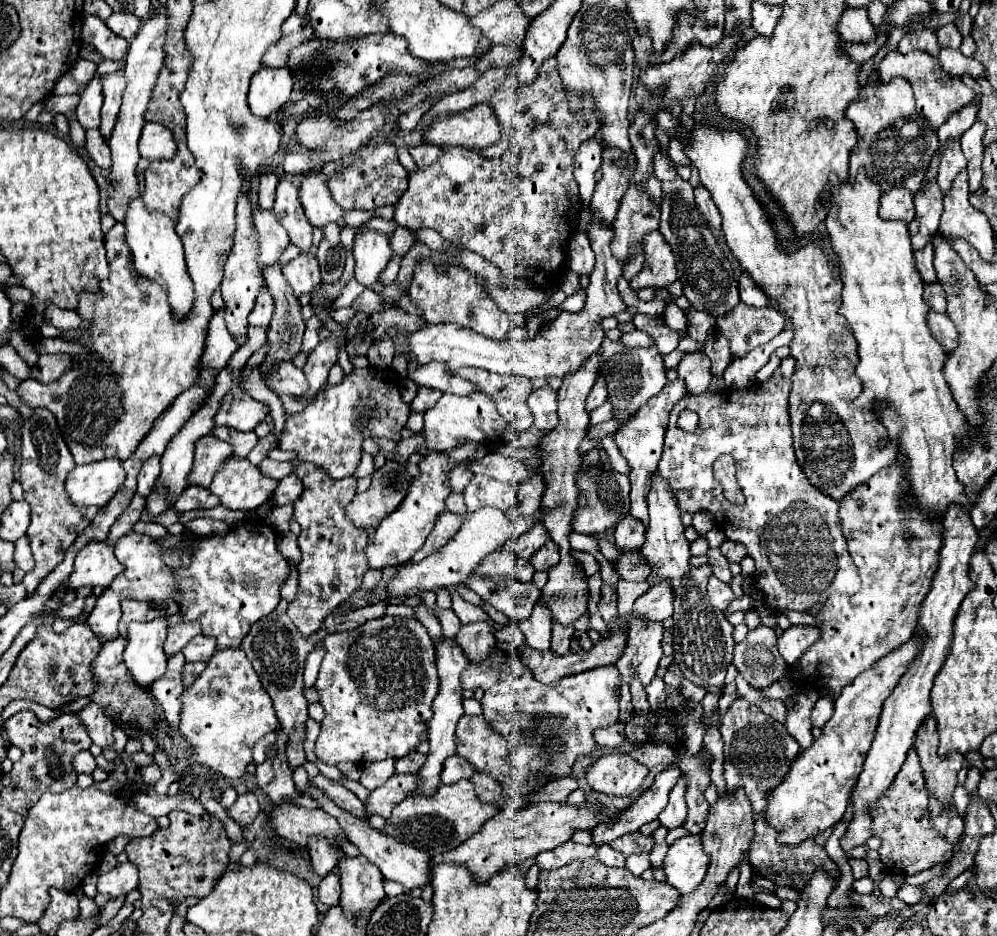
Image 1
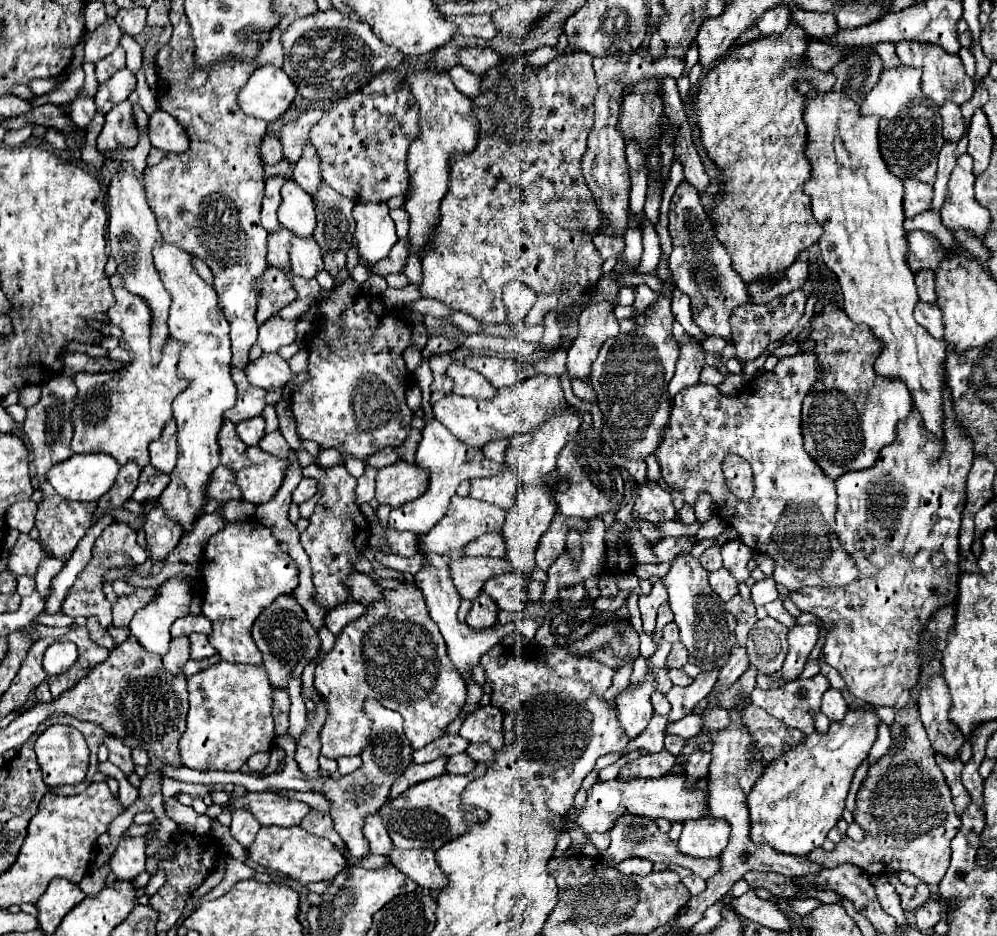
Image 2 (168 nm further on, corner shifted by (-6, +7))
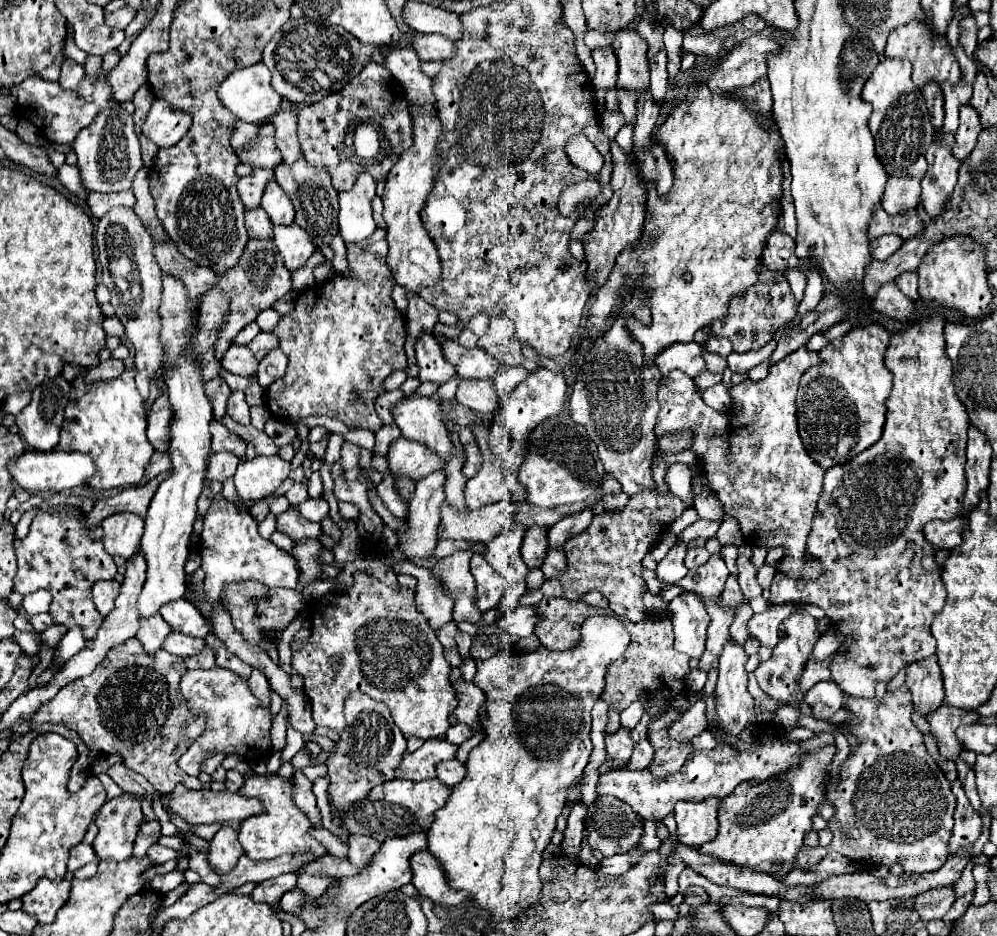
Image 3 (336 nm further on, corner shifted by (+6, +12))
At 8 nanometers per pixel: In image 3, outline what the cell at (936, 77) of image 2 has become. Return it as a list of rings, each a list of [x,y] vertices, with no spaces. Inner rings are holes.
[[[916,21],[916,23],[908,23],[904,27],[896,27],[896,31],[892,31],[892,35],[888,35],[888,45],[884,49],[886,57],[902,57],[908,59],[912,63],[912,81],[916,83],[916,87],[924,87],[926,83],[950,83],[956,85],[960,81],[960,67],[956,63],[956,57],[950,49],[950,45],[946,43],[944,37],[934,37],[930,29]]]

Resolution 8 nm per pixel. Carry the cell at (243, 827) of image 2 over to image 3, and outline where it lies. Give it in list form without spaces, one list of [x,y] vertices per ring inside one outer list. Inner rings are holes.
[[[222,825],[222,829],[210,841],[208,863],[214,867],[216,873],[228,873],[232,871],[240,855],[244,855],[244,851],[238,841],[238,831],[230,825]]]

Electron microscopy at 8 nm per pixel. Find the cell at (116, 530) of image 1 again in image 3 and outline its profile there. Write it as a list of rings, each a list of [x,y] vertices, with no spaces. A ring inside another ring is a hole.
[[[154,451],[152,459],[150,459],[148,467],[146,467],[144,483],[150,481],[150,479],[154,479],[154,477],[158,477],[160,473],[164,473],[164,471],[168,471],[168,469],[170,469],[170,459],[168,459],[168,455],[166,455],[166,453],[158,453],[158,451]]]

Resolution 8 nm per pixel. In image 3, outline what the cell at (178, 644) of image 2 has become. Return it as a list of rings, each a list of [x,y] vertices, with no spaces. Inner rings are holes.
[[[158,613],[158,615],[152,615],[148,619],[140,619],[140,629],[138,629],[136,637],[142,641],[144,651],[148,651],[152,655],[154,651],[158,651],[162,647],[164,639],[168,637],[170,631],[172,629],[168,627],[168,623],[164,623],[162,615]]]

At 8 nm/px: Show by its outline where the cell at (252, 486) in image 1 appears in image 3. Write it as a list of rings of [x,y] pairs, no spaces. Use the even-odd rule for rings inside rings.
[[[256,455],[254,459],[242,461],[234,475],[234,485],[240,501],[258,501],[274,493],[280,483],[288,477],[290,463],[282,461],[278,455],[264,457]]]

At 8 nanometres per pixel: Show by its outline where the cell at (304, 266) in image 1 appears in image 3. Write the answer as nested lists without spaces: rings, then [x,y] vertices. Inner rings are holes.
[[[294,223],[288,227],[274,227],[272,239],[288,271],[296,271],[304,267],[316,249],[310,241],[310,235],[302,227],[296,227]]]

